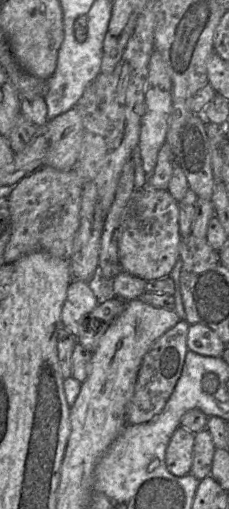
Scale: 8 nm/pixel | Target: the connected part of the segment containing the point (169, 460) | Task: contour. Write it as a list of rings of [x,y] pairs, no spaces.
[[[180,426],[173,433],[166,449],[166,467],[170,473],[182,477],[191,472],[195,433]]]

